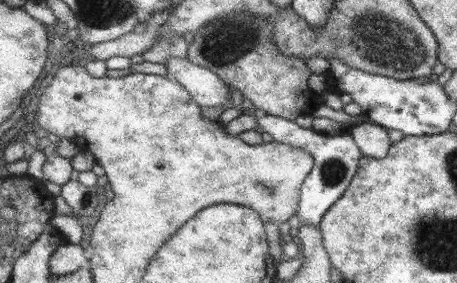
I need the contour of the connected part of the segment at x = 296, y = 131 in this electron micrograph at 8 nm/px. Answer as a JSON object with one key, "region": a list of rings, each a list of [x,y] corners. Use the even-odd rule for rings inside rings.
{"region":[[[257,113],[256,125],[274,141],[302,149],[312,158],[313,166],[307,179],[303,181],[299,207],[296,208],[295,214],[301,223],[304,222],[318,228],[320,218],[327,212],[327,209],[335,204],[335,201],[339,200],[339,197],[350,186],[351,180],[354,179],[359,160],[362,159],[359,146],[348,135],[328,135],[315,132],[311,128],[302,128],[293,121],[267,114]]]}

